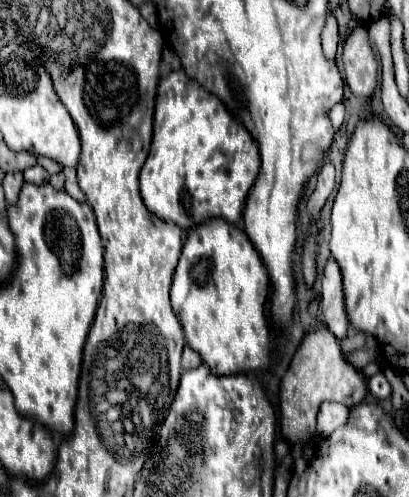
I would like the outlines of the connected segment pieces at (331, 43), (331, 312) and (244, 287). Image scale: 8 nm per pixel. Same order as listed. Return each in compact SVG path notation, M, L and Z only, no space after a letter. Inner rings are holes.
M333 12L327 14L327 24L325 24L325 30L323 30L321 38L323 38L323 54L325 54L325 58L335 60L339 44L339 28Z
M329 258L323 272L323 318L329 330L343 340L349 328L349 318L345 314L345 296L341 286L341 268L337 266L335 258Z
M211 218L209 222L203 222L201 226L189 230L179 264L173 274L171 304L177 320L181 322L187 344L201 354L203 362L211 368L213 374L223 376L267 368L269 360L271 366L275 365L278 351L273 346L273 332L265 316L267 294L269 294L267 270L243 230L235 228L233 224L221 218Z

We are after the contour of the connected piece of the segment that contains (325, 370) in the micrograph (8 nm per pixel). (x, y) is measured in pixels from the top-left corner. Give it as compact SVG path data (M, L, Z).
M327 326L315 328L305 334L303 346L295 352L291 366L281 382L281 428L291 444L307 442L315 438L315 418L321 402L339 402L347 408L365 400L367 378L355 366L351 366L341 350L341 342L329 334Z

